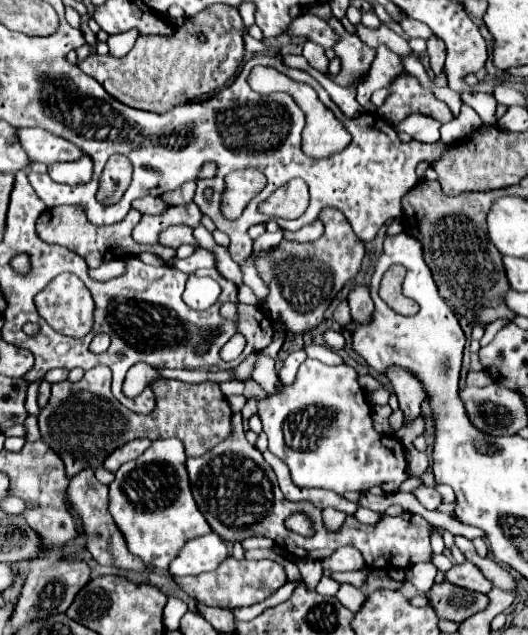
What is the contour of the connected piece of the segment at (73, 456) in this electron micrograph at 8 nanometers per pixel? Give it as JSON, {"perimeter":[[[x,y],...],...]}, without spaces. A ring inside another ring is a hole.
{"perimeter":[[[98,365],[90,371],[86,371],[78,383],[70,383],[70,381],[54,383],[52,385],[52,397],[50,397],[48,405],[38,415],[42,441],[64,461],[66,475],[74,477],[82,469],[96,469],[98,465],[104,463],[104,459],[114,449],[122,447],[128,441],[140,439],[140,437],[148,437],[152,441],[166,439],[166,437],[178,437],[184,443],[188,457],[204,455],[214,445],[218,445],[230,437],[230,433],[232,433],[232,409],[230,409],[228,401],[224,401],[224,395],[220,391],[218,383],[208,383],[208,381],[206,383],[184,383],[178,379],[158,379],[152,383],[152,389],[156,395],[156,407],[152,413],[142,415],[142,413],[128,411],[122,403],[118,403],[118,399],[114,399],[112,391],[110,391],[110,369],[106,365]]]}

